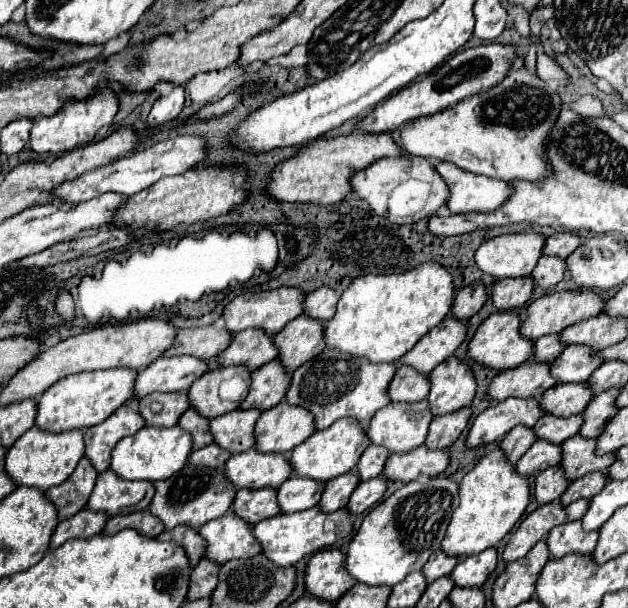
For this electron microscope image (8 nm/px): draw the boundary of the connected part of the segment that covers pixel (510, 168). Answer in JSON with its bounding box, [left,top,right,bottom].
[400,40,562,182]

